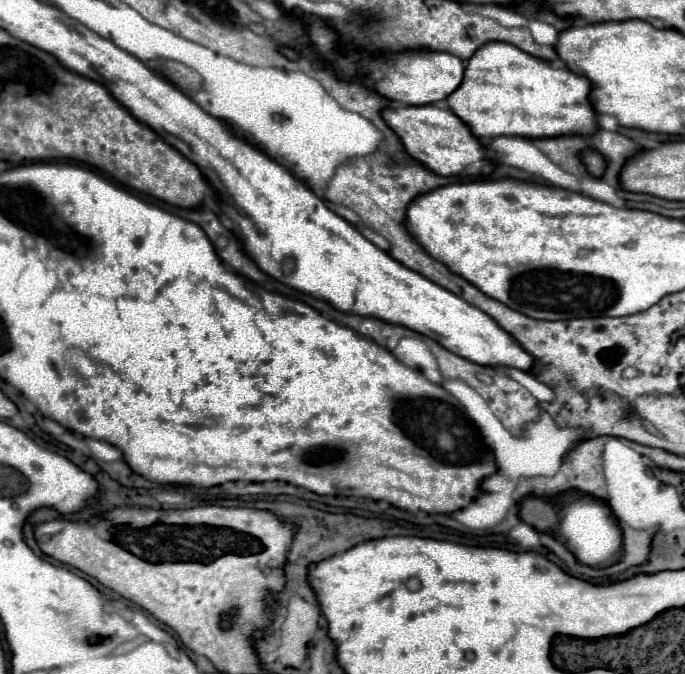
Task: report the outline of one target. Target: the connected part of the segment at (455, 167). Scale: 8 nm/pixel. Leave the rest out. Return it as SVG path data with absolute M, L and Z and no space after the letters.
M405 106L405 108L383 108L381 118L385 124L401 138L407 154L417 160L427 170L439 176L455 174L489 174L493 166L485 160L485 152L479 144L479 138L449 110L443 106Z

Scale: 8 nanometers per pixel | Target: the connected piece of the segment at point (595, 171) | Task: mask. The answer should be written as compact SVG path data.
M585 150L585 152L581 154L581 158L583 158L587 170L589 170L593 176L601 176L601 174L603 174L605 162L603 162L603 158L601 158L599 154L595 154L593 150Z

